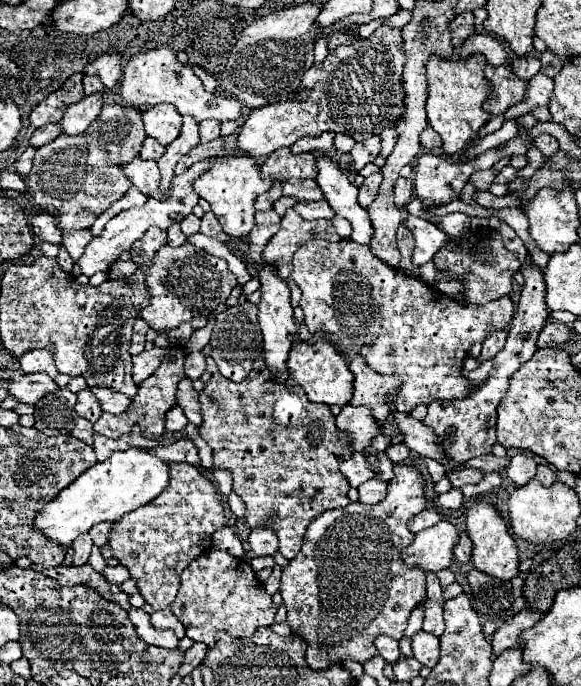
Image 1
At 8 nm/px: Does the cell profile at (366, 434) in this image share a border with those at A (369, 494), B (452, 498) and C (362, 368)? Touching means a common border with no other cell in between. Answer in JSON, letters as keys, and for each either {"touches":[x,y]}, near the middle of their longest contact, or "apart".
{"A":"apart","B":"apart","C":{"touches":[374,416]}}

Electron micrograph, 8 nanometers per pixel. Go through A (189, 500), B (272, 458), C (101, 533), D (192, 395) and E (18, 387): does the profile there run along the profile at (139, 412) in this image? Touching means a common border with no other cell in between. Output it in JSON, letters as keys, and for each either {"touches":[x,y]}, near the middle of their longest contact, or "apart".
{"A":"apart","B":"apart","C":"apart","D":{"touches":[176,389]},"E":"apart"}

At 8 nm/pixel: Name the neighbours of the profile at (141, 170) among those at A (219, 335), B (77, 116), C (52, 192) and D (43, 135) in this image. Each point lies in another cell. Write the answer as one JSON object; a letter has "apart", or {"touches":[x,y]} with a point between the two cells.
{"A":"apart","B":"apart","C":{"touches":[125,173]},"D":"apart"}

